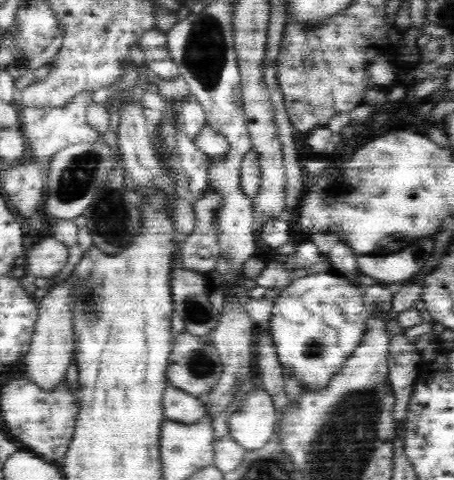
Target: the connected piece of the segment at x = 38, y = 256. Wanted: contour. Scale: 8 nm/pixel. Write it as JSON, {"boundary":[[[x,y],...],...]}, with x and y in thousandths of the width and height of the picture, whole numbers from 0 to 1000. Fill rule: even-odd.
{"boundary":[[[115,490],[93,506],[62,517],[70,517],[62,521],[62,567],[77,577],[115,583],[150,546],[148,515]]]}

